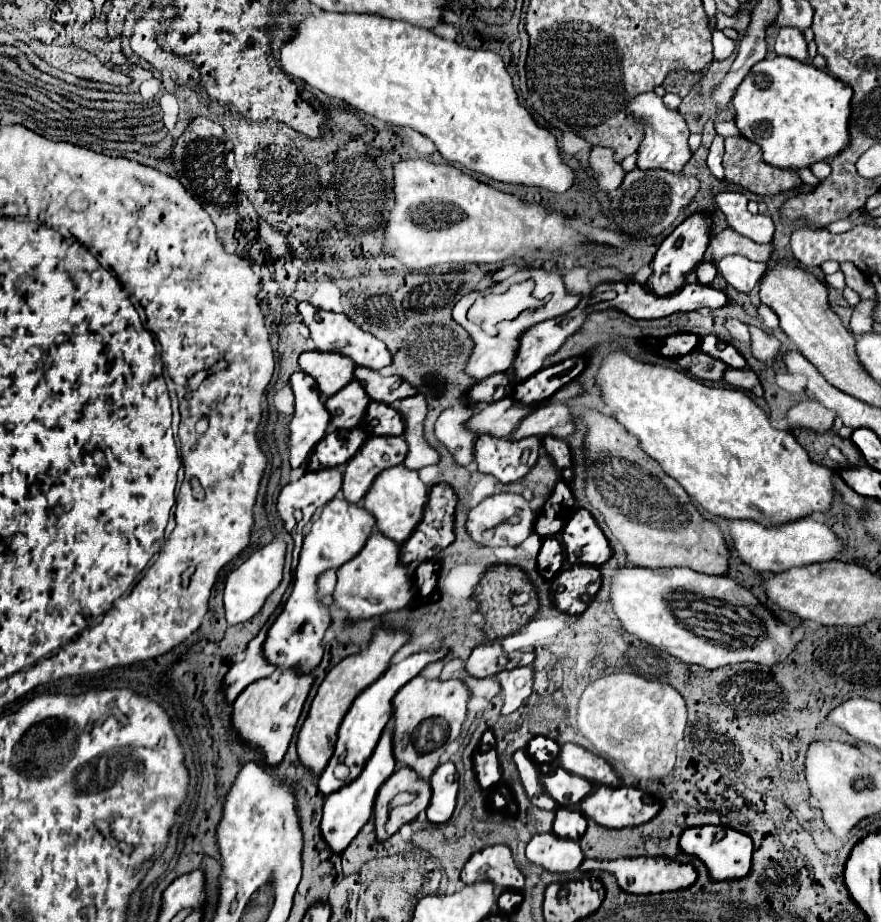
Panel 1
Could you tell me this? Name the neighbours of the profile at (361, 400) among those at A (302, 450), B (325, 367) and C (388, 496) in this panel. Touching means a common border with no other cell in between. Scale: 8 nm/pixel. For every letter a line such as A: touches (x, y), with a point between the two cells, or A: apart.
A: touches (328, 414)
B: touches (339, 390)
C: apart

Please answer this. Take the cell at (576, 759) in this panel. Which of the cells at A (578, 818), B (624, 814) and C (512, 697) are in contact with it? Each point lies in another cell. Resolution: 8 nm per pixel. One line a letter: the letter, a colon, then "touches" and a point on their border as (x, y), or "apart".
A: apart
B: touches (608, 786)
C: apart

